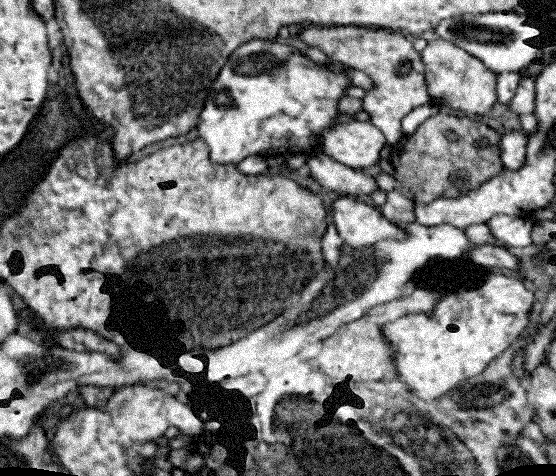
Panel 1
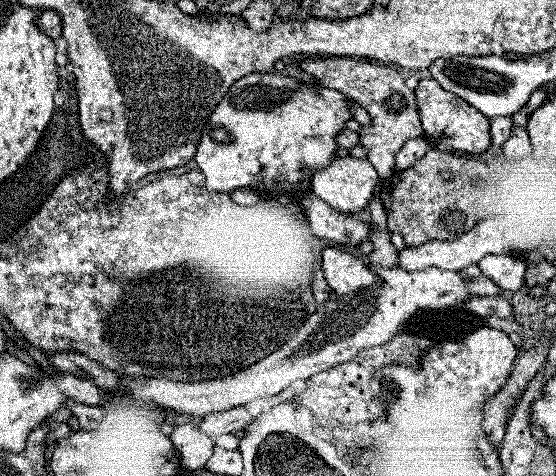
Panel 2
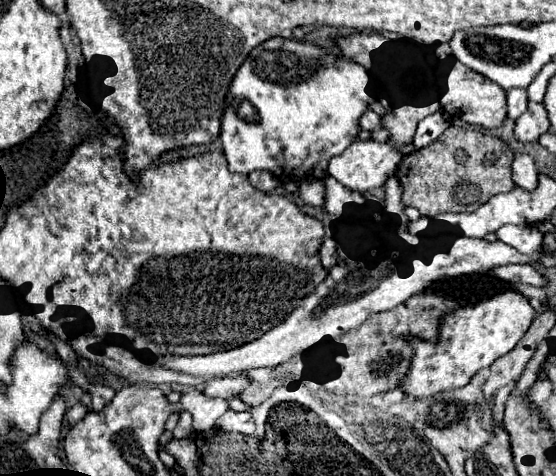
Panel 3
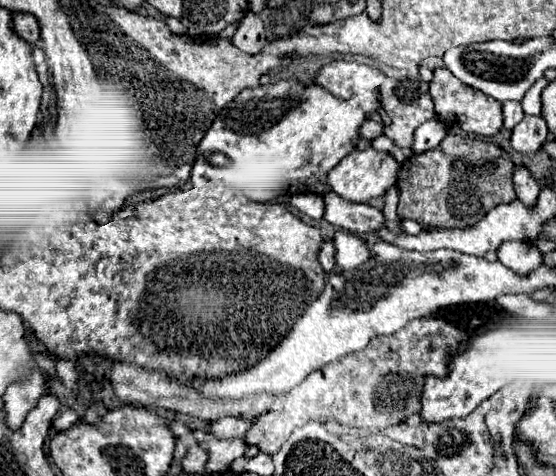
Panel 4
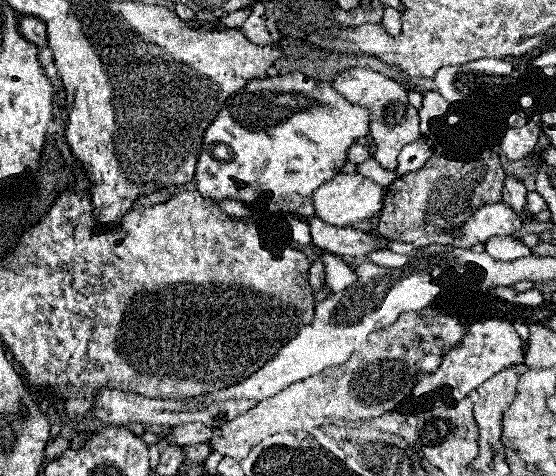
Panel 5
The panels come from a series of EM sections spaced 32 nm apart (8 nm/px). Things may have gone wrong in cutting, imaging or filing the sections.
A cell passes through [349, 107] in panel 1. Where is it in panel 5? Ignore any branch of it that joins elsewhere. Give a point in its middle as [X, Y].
[358, 154]

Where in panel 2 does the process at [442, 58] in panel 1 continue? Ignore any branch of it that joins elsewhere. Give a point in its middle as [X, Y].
[447, 118]

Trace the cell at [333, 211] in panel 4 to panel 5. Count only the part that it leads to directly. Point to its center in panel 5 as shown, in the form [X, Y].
[347, 242]

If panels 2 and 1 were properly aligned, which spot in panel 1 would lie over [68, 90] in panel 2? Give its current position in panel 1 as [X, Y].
[61, 71]

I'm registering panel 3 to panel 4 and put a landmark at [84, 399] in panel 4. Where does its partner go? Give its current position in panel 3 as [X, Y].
[90, 388]

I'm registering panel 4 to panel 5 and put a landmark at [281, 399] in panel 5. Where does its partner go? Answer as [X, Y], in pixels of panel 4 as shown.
[306, 388]

